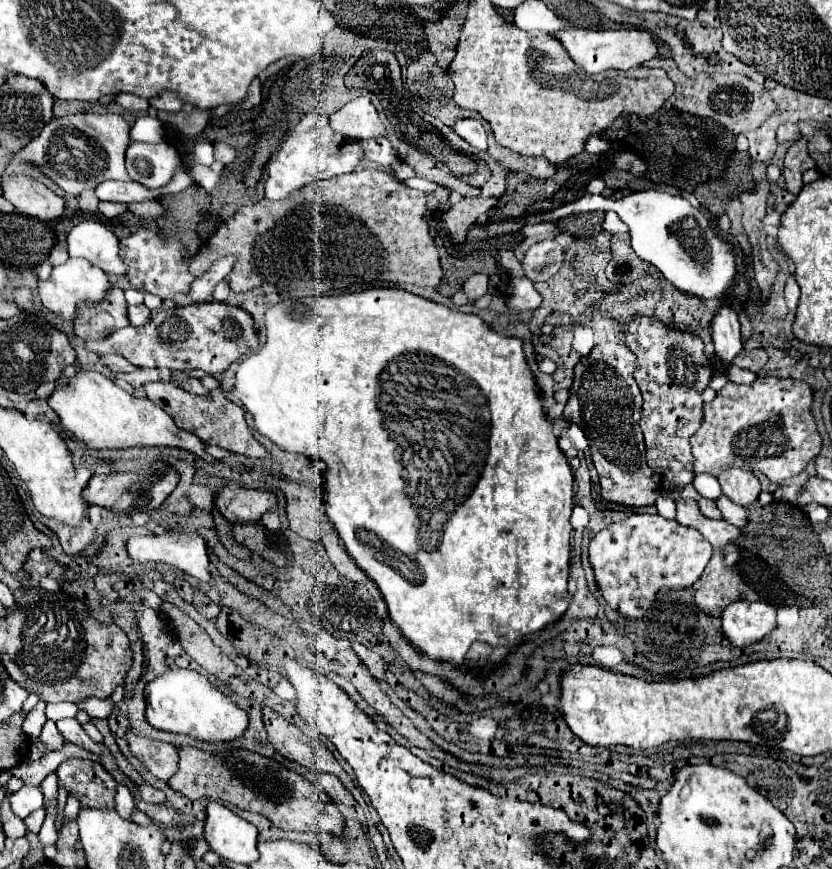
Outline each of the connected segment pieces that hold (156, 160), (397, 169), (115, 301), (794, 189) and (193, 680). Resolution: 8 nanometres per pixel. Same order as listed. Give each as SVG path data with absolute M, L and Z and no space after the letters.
M132 141L130 147L128 147L128 151L126 151L126 169L128 169L130 177L132 177L134 181L142 183L142 185L148 187L148 189L164 187L164 185L172 179L178 163L180 163L180 155L178 155L178 151L176 151L172 145L168 145L168 143L152 145L152 143Z
M394 163L394 165L392 165L392 171L396 173L396 177L398 177L400 181L416 177L416 171L414 171L410 165L406 165L406 163Z
M110 287L106 297L98 303L80 303L78 319L74 319L74 333L82 339L102 339L128 325L124 291Z
M802 137L798 143L794 143L788 153L786 153L786 159L784 159L784 179L786 179L786 187L790 193L798 195L802 191L802 173L812 169L814 167L814 161L810 159L808 151L806 151L806 139Z
M170 669L146 685L146 721L156 729L204 741L232 741L248 727L246 711L192 669Z

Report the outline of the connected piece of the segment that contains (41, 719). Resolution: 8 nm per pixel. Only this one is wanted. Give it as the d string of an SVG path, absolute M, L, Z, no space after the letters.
M38 701L38 705L28 713L28 717L24 721L24 729L26 729L28 737L38 737L40 735L42 725L47 721L44 711L46 711L46 705L44 705L43 701Z

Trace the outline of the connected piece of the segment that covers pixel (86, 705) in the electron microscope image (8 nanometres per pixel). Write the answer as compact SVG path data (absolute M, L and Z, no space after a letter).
M90 699L90 701L78 703L78 707L82 711L86 711L90 717L96 717L96 719L108 719L112 715L112 711L114 711L114 703L110 699L106 699L106 701Z

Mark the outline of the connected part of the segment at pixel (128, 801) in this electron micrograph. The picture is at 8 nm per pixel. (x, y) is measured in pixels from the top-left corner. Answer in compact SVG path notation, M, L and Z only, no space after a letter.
M122 783L118 785L118 791L116 791L114 801L116 801L118 813L120 813L124 819L130 819L130 815L132 815L132 811L134 811L134 799L132 799L132 795L130 795L130 791L128 791L126 785L122 785Z

